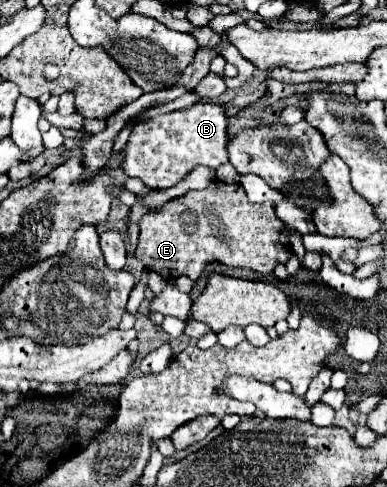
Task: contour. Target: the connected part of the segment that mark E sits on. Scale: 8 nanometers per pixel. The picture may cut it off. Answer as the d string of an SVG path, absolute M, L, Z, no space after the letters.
M215 180L211 188L199 192L191 190L165 202L159 210L145 212L139 220L135 258L141 260L145 268L161 274L165 280L173 280L183 274L197 280L211 262L253 268L269 274L277 262L285 264L289 256L287 226L275 216L275 206L269 202L249 202L241 184Z

